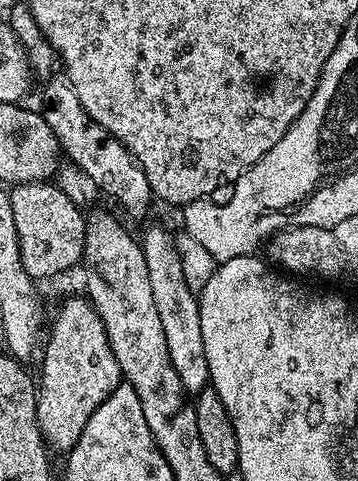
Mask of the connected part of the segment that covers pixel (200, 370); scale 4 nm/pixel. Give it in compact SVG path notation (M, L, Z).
M150 226L140 236L140 243L148 267L152 298L155 299L156 310L159 311L160 326L163 327L164 342L168 347L168 356L187 393L197 394L209 385L210 379L207 358L204 355L197 293L185 277L172 234L160 226Z

